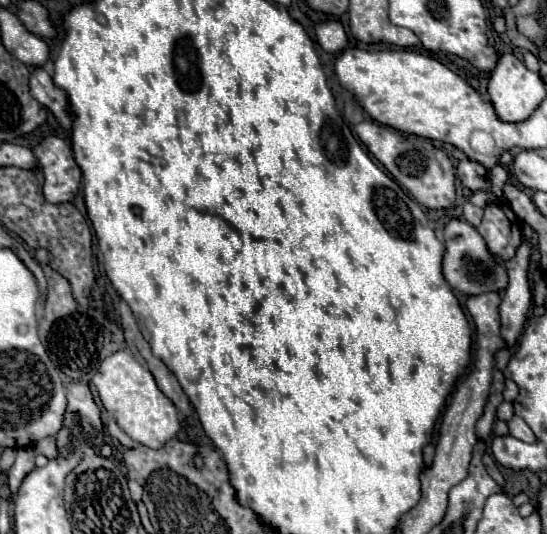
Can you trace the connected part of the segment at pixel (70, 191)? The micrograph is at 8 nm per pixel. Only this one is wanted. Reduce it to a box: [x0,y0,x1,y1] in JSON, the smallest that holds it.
[34,137,82,203]

